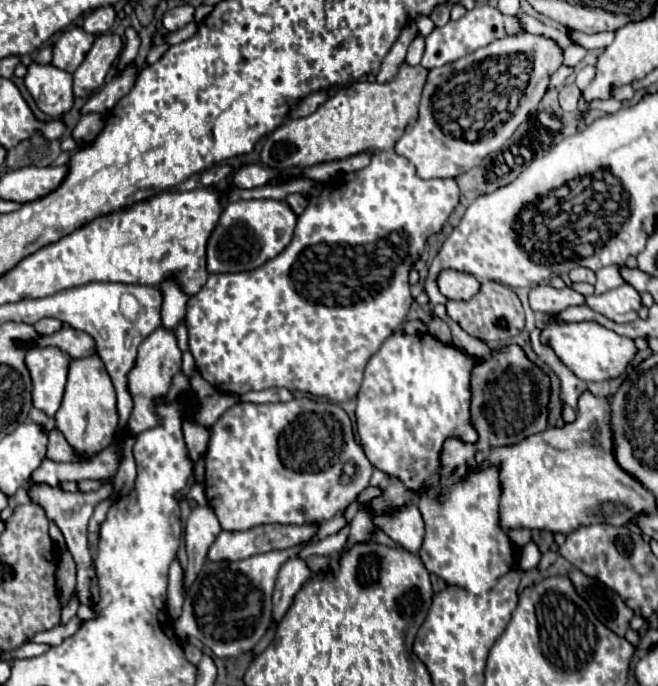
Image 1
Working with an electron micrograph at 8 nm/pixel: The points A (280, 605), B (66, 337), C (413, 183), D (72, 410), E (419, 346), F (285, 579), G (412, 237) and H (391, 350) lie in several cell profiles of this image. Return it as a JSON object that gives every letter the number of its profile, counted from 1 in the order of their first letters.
{"A":1,"B":2,"C":3,"D":4,"E":5,"F":1,"G":3,"H":5}

